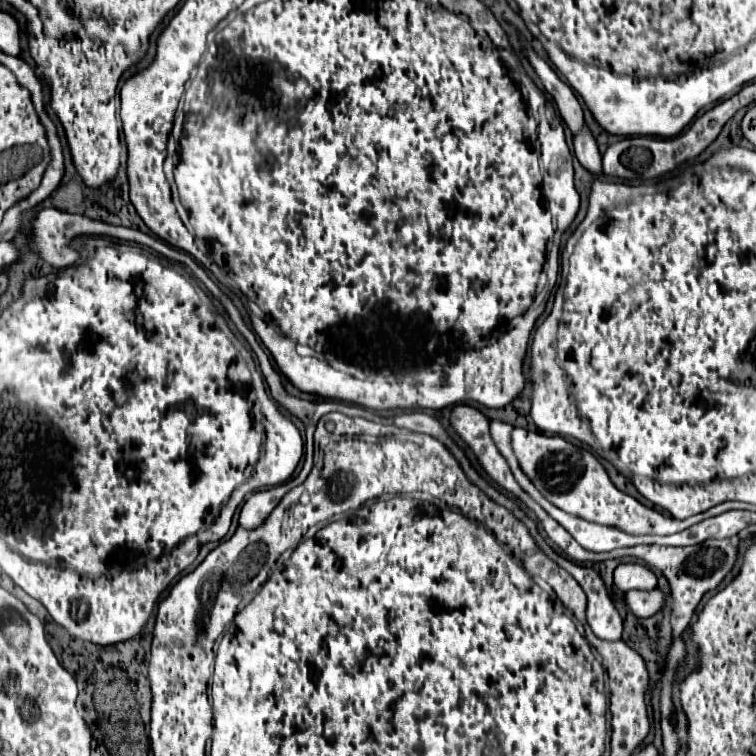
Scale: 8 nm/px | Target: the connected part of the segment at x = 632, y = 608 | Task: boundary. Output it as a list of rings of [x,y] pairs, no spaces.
[[[659,588],[651,590],[651,592],[627,592],[625,594],[627,610],[637,618],[653,616],[655,612],[661,610],[663,602],[665,602],[665,596]]]

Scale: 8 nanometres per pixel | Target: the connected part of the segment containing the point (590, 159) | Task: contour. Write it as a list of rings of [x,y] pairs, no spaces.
[[[583,124],[583,128],[573,136],[573,148],[575,148],[577,160],[579,160],[591,174],[601,174],[601,154],[599,154],[599,150],[597,150],[595,138],[593,138],[591,130],[587,128],[587,124]]]

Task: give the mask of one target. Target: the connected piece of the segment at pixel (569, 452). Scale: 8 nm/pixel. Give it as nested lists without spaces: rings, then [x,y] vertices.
[[[513,428],[511,448],[513,448],[513,454],[515,454],[521,470],[527,474],[527,478],[535,484],[535,488],[551,504],[555,504],[557,508],[561,508],[567,514],[573,514],[577,518],[587,520],[587,522],[619,528],[619,530],[633,534],[633,536],[675,534],[675,532],[681,532],[681,530],[685,530],[685,528],[689,528],[689,526],[693,526],[705,518],[717,516],[717,514],[733,510],[733,508],[749,510],[749,504],[743,504],[743,502],[723,502],[723,504],[717,504],[717,506],[713,506],[701,514],[691,516],[691,518],[675,520],[671,516],[663,516],[661,512],[657,512],[653,508],[643,506],[633,496],[619,492],[613,486],[613,482],[609,480],[601,462],[587,448],[577,448],[559,436],[545,436],[539,432],[525,430],[525,428]]]

